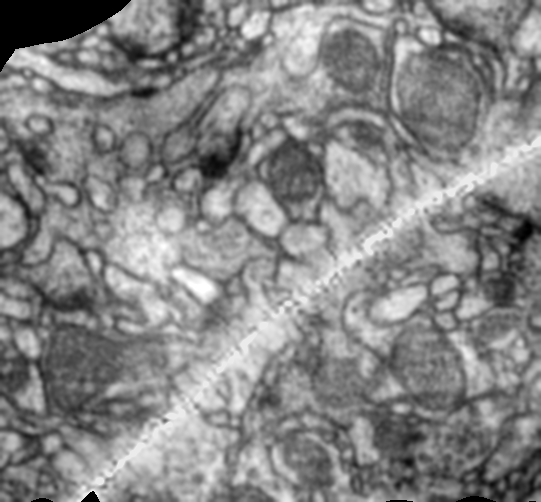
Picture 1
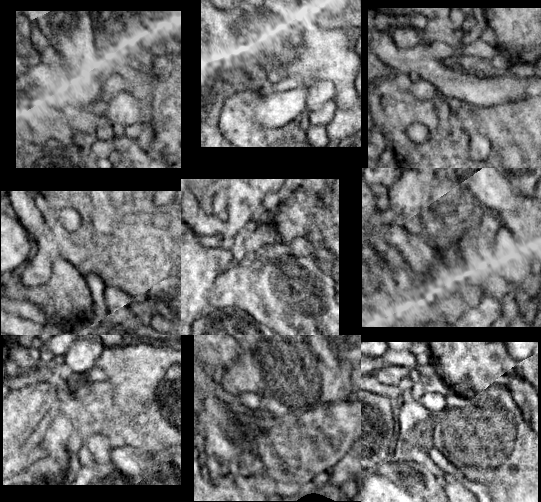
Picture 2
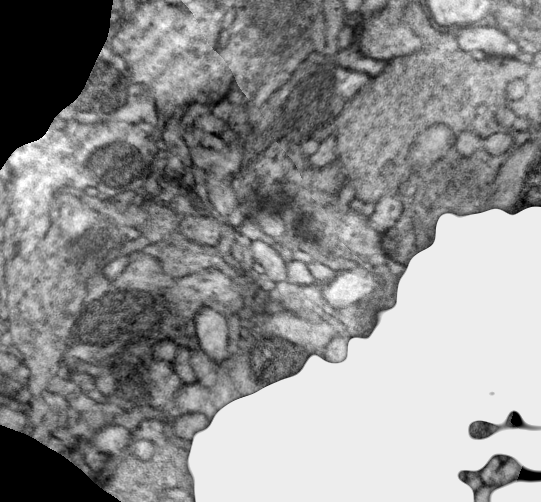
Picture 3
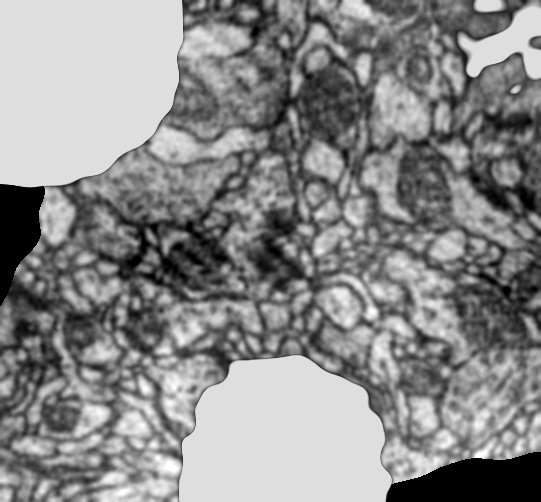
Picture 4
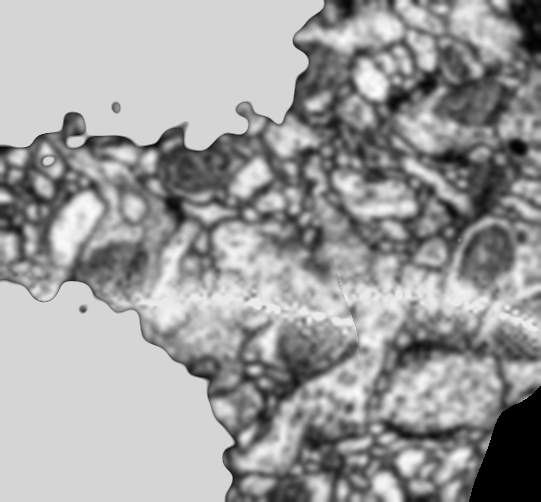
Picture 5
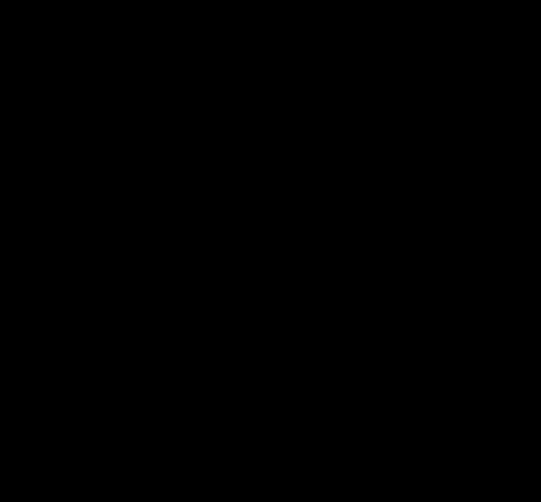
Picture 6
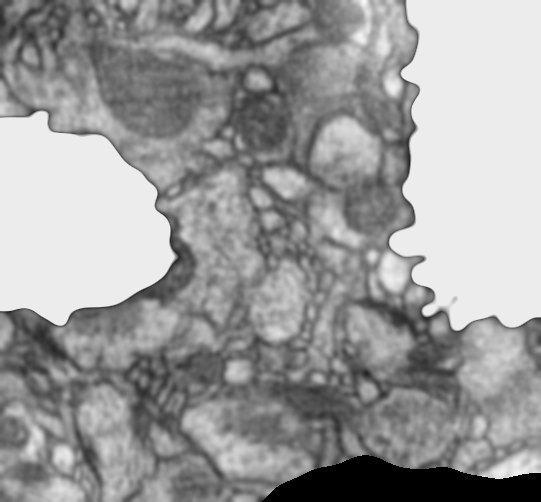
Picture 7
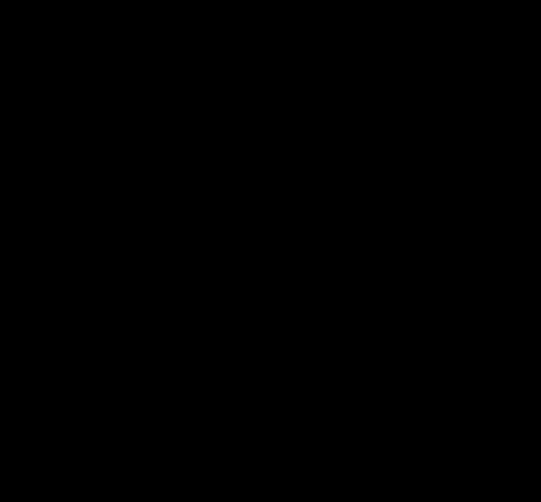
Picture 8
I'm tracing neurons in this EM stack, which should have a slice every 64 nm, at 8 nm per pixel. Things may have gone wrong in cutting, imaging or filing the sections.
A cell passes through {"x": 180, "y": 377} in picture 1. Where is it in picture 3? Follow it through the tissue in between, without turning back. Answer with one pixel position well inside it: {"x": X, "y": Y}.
{"x": 214, "y": 126}

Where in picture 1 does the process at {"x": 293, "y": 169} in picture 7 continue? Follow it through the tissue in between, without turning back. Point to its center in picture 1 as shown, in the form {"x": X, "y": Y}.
{"x": 255, "y": 206}

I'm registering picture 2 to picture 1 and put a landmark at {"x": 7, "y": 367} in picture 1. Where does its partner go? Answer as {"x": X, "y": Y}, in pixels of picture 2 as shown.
{"x": 58, "y": 17}

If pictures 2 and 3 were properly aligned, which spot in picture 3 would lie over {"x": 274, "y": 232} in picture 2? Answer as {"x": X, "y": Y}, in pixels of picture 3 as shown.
{"x": 172, "y": 176}

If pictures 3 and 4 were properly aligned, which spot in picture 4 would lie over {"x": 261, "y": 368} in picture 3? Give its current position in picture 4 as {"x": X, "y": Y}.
{"x": 437, "y": 200}

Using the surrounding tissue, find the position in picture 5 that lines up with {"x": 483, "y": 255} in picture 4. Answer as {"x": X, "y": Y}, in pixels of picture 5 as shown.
{"x": 396, "y": 63}

